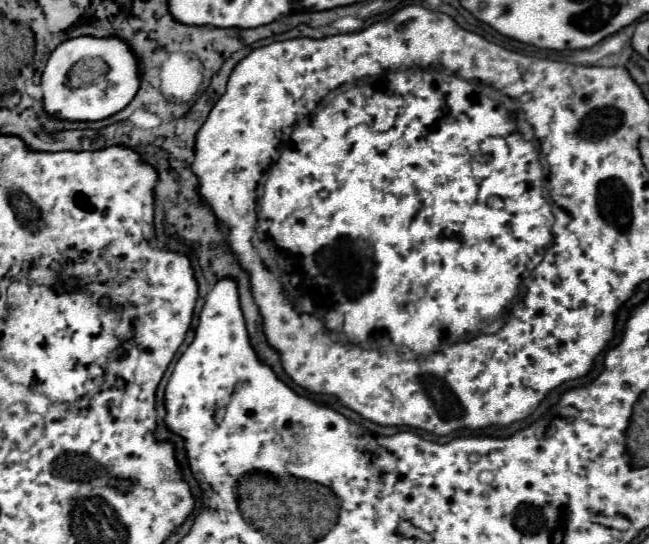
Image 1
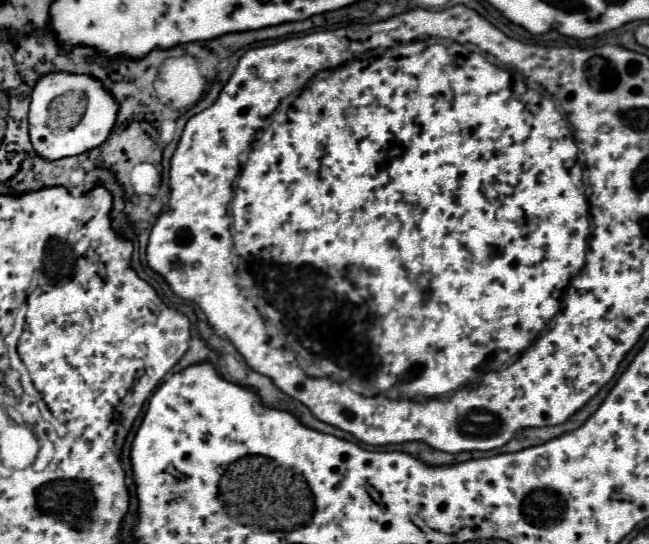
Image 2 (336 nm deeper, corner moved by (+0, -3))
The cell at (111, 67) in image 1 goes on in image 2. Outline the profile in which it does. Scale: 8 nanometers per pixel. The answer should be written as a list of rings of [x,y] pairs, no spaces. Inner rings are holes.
[[[49,73],[37,81],[33,91],[29,109],[31,145],[37,155],[49,161],[89,153],[109,137],[117,111],[117,101],[97,79],[89,75]]]

